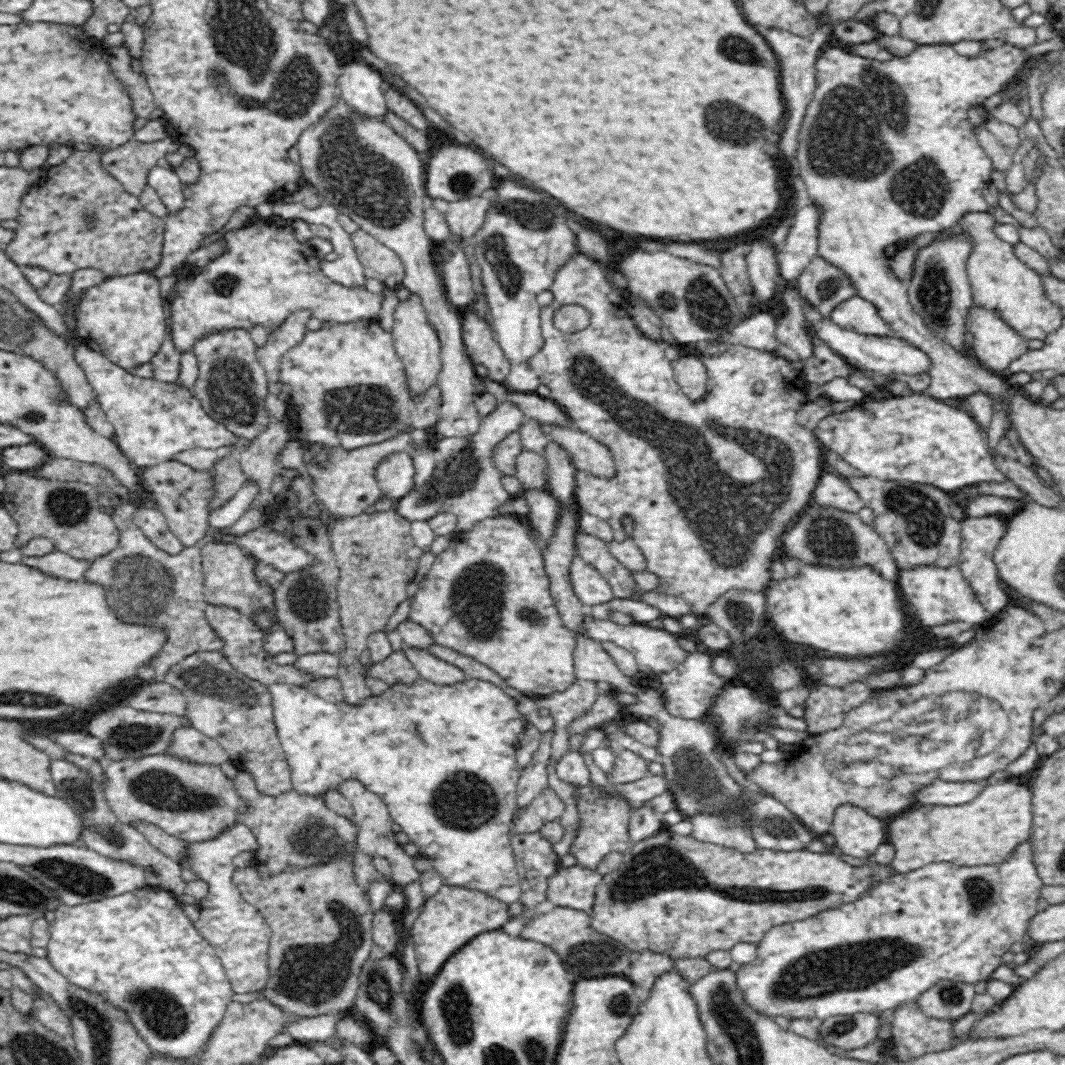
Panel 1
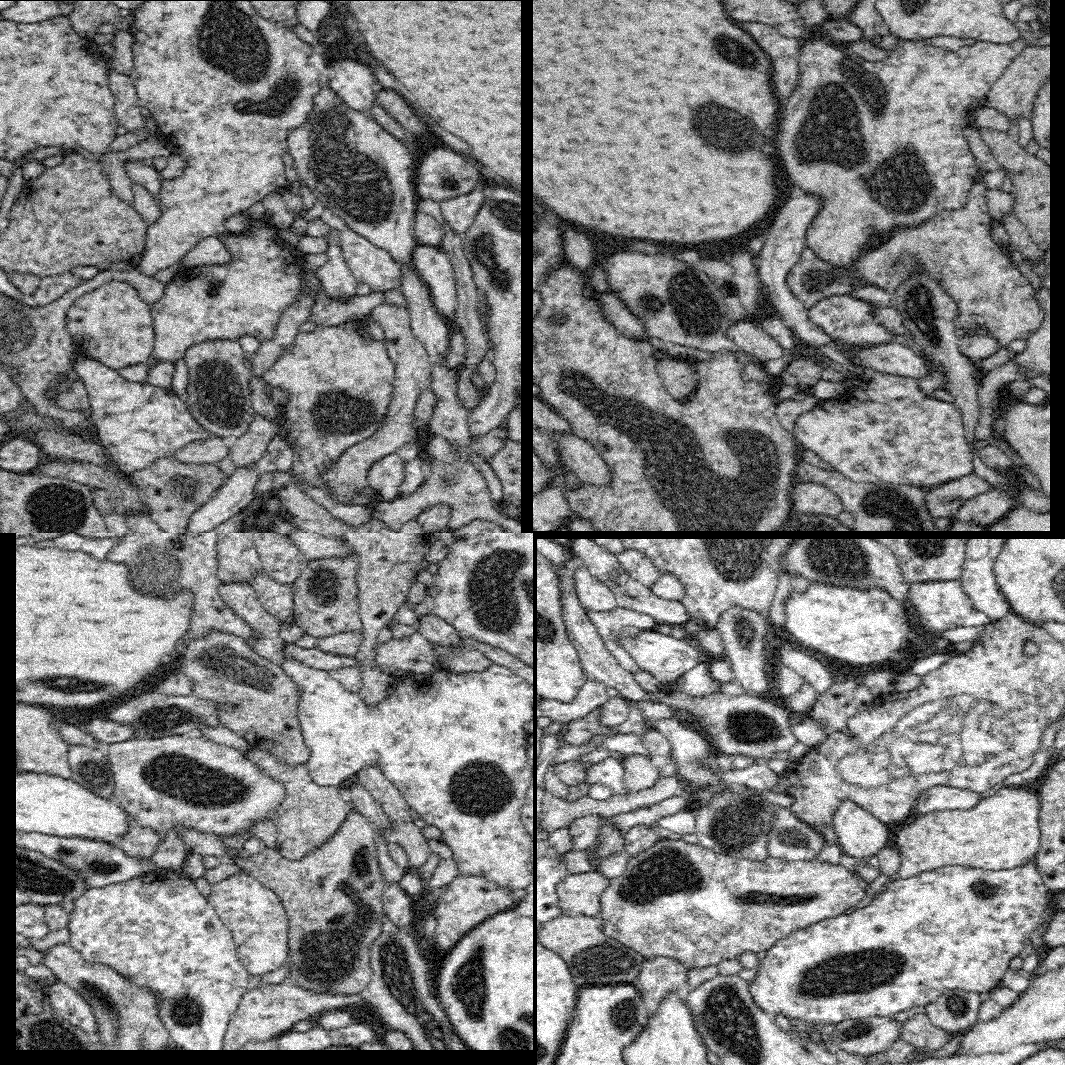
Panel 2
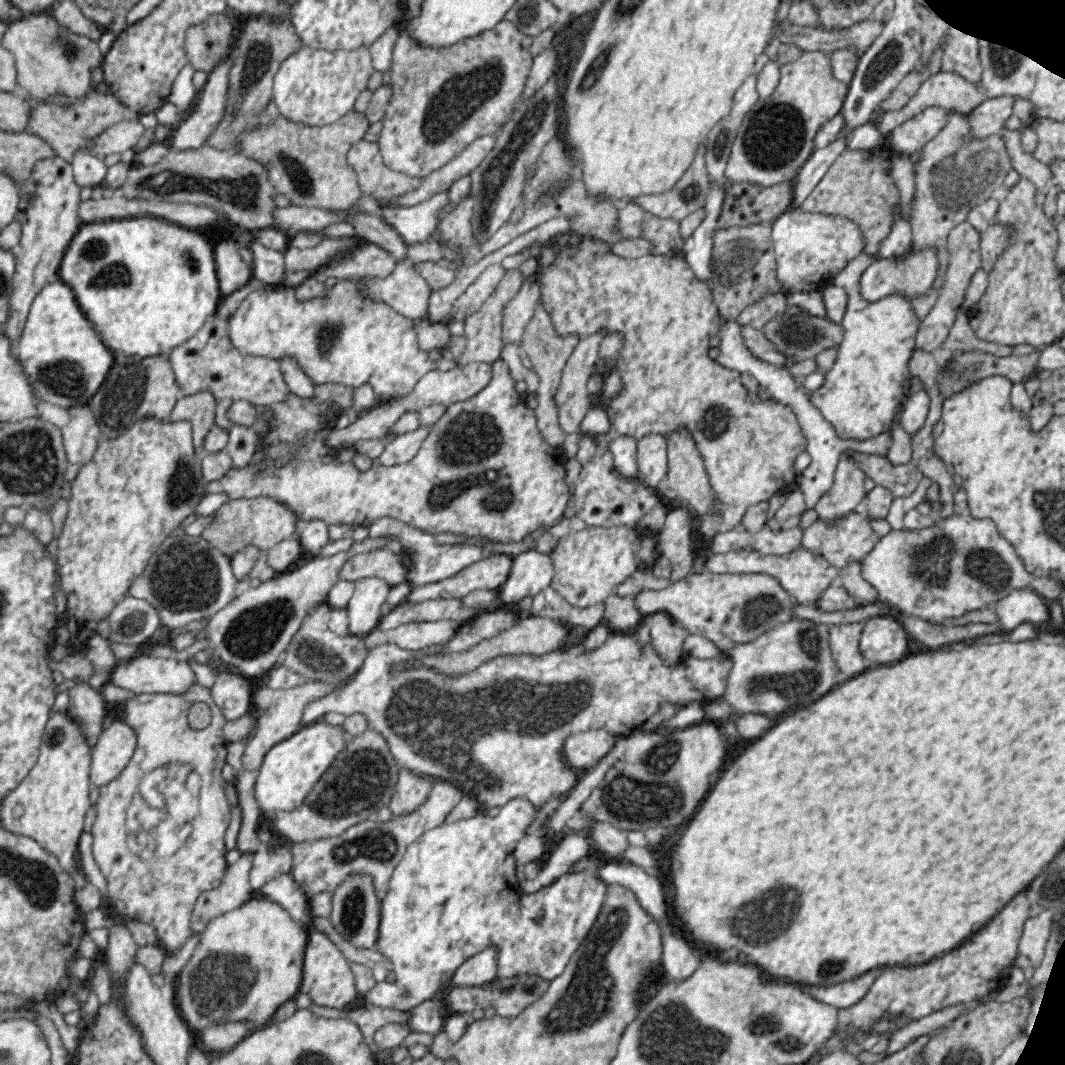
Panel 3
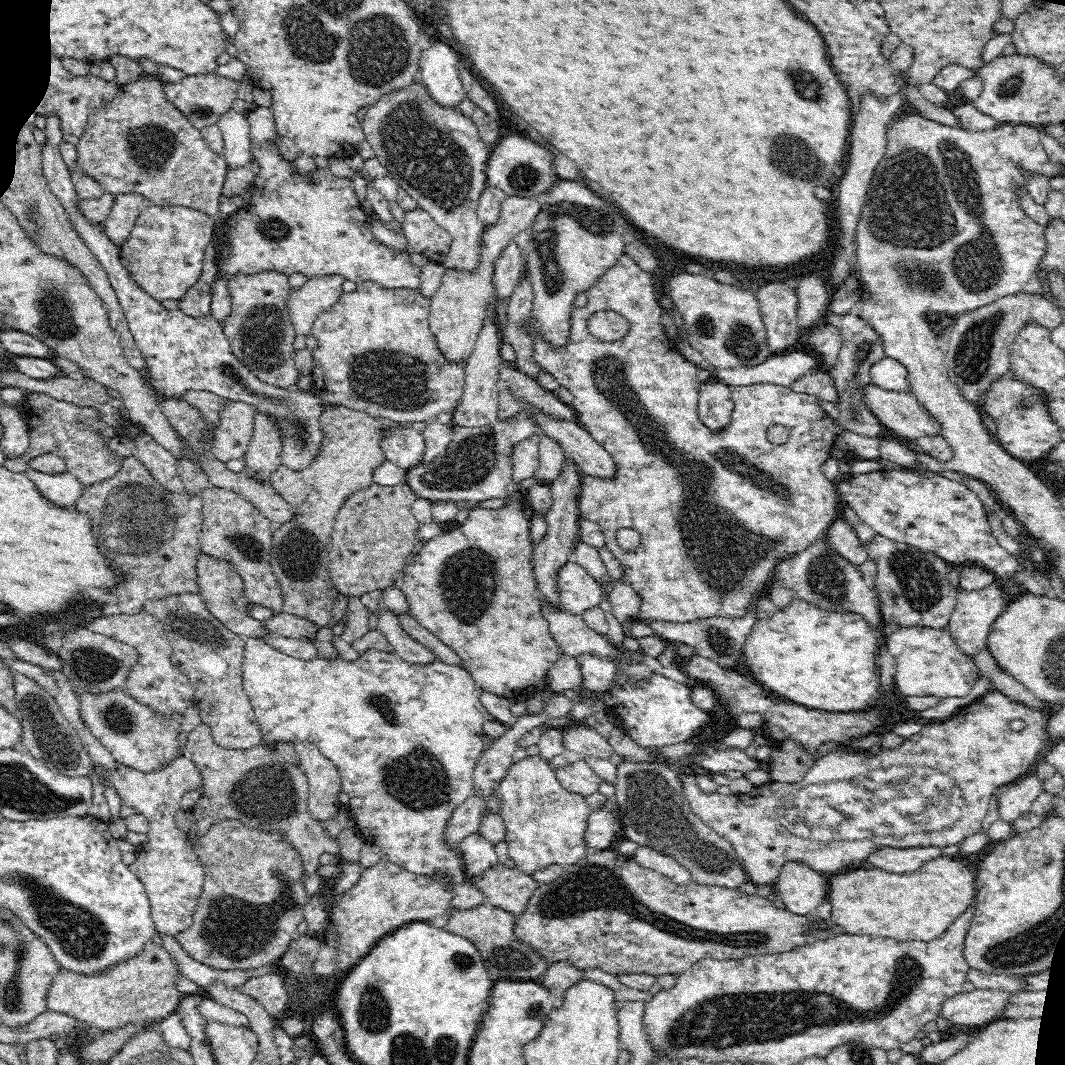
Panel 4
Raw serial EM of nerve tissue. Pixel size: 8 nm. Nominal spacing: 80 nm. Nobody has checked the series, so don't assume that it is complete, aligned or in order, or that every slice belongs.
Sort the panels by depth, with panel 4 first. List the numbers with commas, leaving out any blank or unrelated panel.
4, 1, 2, 3

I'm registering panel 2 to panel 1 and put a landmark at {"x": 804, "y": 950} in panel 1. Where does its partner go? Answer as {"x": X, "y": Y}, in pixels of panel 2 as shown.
{"x": 808, "y": 956}

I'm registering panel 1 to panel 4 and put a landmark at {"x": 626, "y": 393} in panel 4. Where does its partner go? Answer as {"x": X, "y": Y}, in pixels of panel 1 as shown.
{"x": 600, "y": 379}

